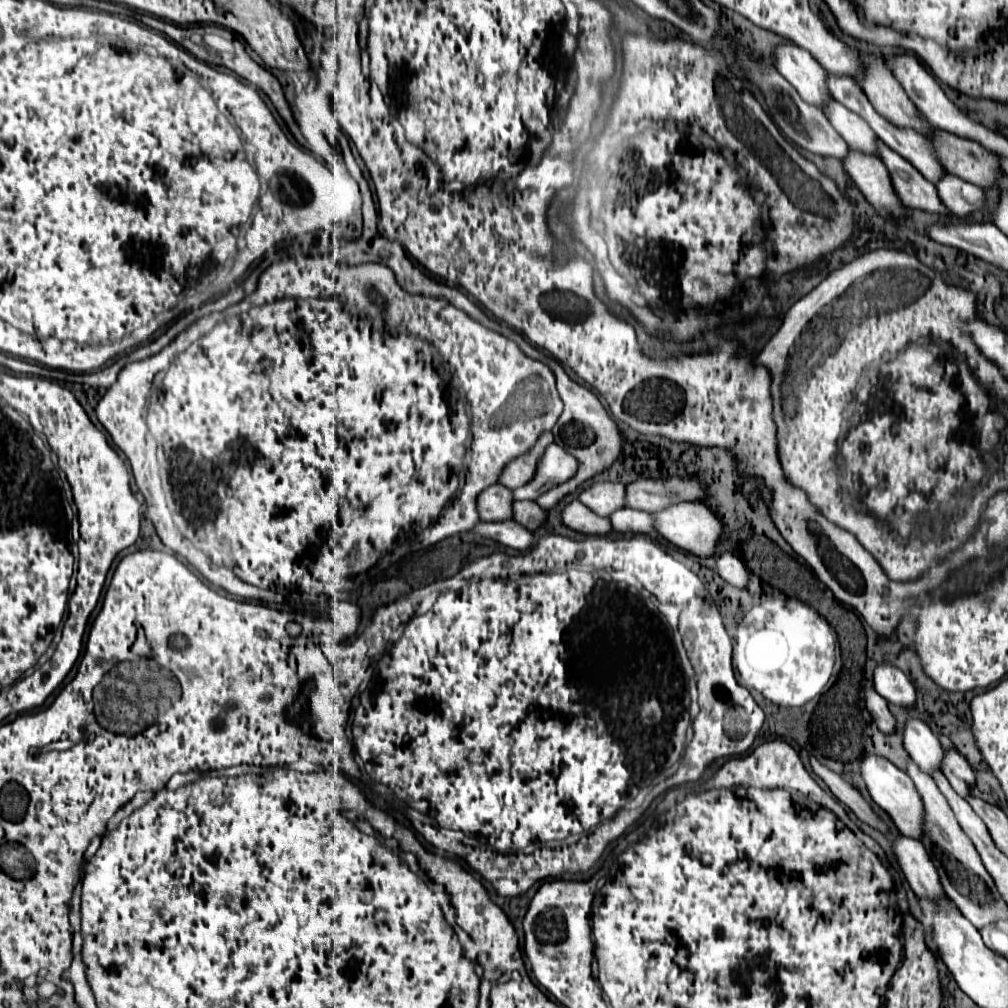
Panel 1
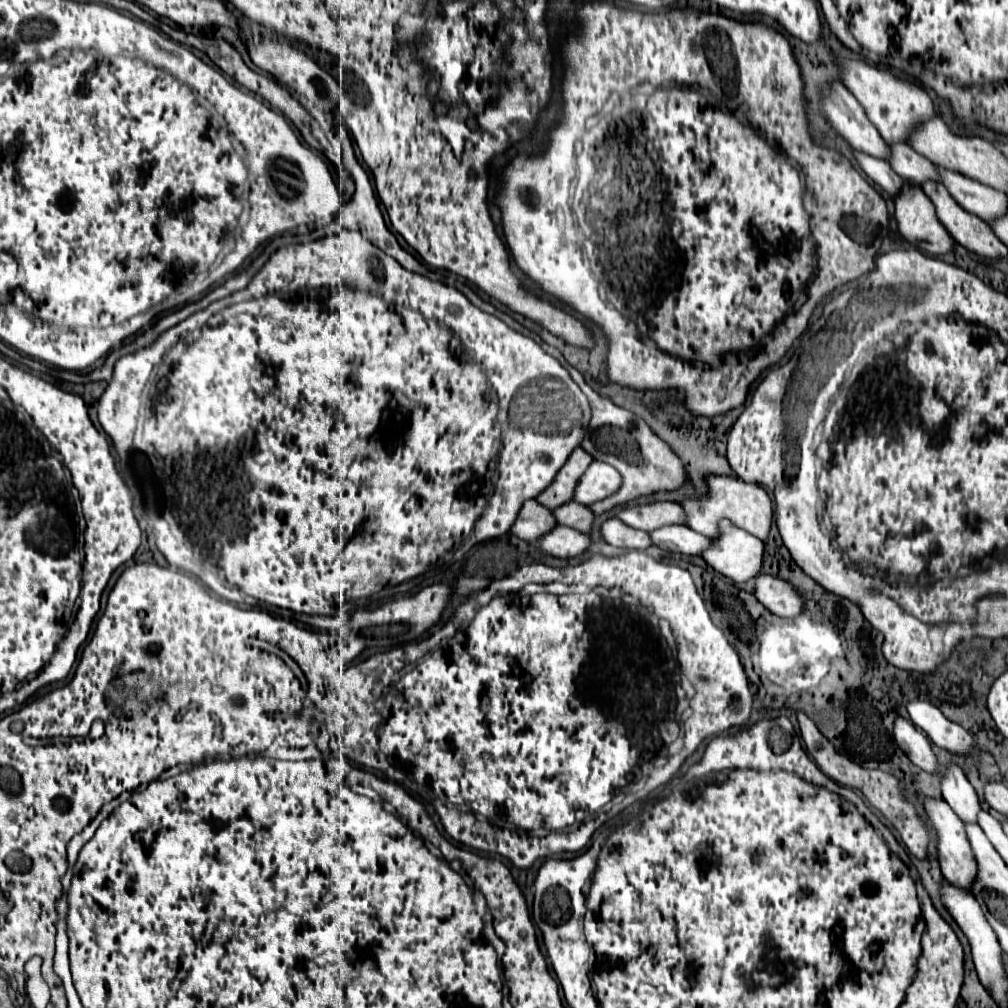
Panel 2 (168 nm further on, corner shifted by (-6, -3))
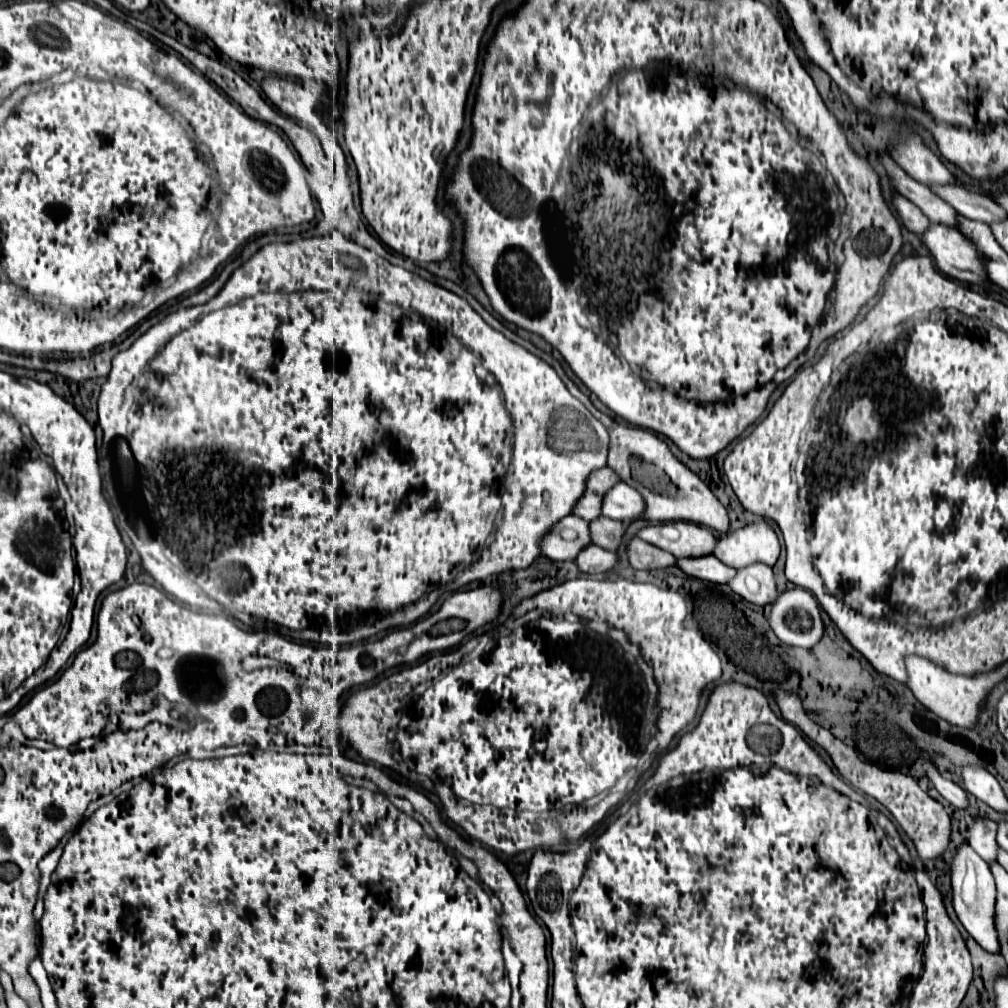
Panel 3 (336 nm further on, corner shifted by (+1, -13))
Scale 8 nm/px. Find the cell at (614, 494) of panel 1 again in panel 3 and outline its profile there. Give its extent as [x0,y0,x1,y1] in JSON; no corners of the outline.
[636,521,714,557]

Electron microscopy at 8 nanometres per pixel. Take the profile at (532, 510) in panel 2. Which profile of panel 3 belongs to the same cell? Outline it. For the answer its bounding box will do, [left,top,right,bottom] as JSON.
[540,517,590,561]

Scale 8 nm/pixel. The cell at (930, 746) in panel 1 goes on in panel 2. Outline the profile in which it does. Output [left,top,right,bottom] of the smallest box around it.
[941,765,983,823]

